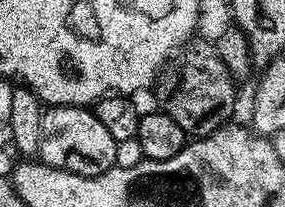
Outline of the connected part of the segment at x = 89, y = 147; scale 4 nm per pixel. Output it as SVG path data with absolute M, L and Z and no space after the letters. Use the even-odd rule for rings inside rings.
M49 106L42 117L42 137L38 141L39 162L79 175L106 173L116 166L116 139L88 107Z

